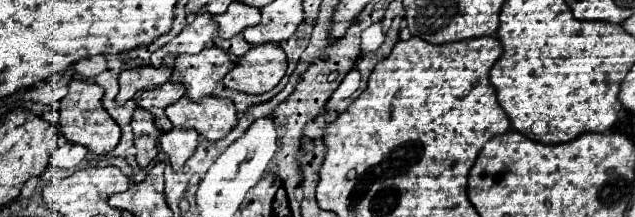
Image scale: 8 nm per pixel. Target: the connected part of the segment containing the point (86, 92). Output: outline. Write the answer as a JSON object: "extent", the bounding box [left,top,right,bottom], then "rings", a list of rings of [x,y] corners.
{"extent":[59,80,121,154],"rings":[[[71,80],[69,82],[69,94],[59,102],[59,114],[61,114],[61,130],[63,136],[73,142],[85,146],[93,154],[107,154],[111,152],[121,138],[121,130],[117,122],[103,110],[101,106],[103,88],[99,84],[91,84],[85,80]]]}

